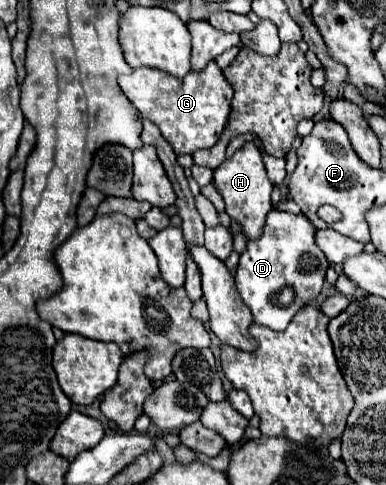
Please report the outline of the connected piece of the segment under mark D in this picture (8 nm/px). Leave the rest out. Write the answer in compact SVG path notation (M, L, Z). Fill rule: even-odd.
M272 210L266 218L262 236L258 240L248 240L246 250L240 254L234 278L240 298L252 310L256 324L268 326L272 330L284 330L294 318L294 314L320 294L328 270L328 260L324 258L322 250L314 244L314 234L316 228L302 214L294 216L288 212ZM304 254L314 258L314 268L302 266ZM286 288L294 292L290 304L280 302L280 296Z

